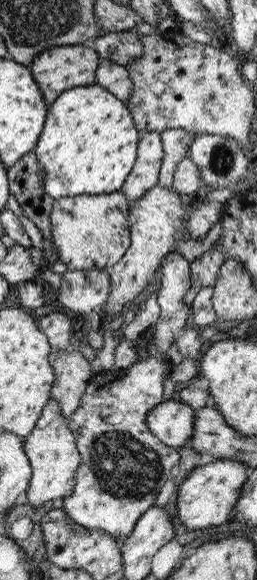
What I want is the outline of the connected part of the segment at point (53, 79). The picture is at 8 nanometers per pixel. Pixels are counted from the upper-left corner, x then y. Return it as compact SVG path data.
M82 44L63 45L37 53L27 67L41 91L45 104L50 105L57 98L57 95L64 90L95 84L95 69L100 59L94 49L85 47Z

